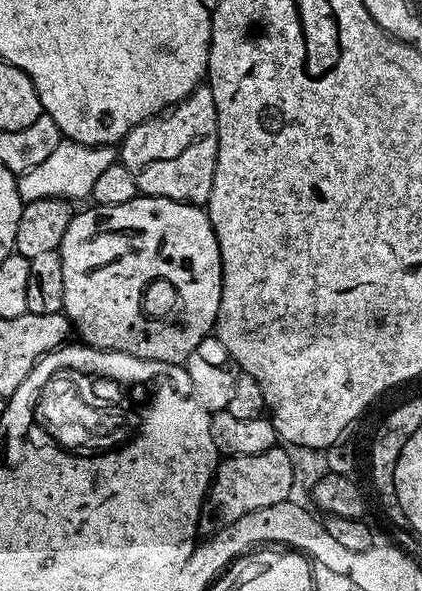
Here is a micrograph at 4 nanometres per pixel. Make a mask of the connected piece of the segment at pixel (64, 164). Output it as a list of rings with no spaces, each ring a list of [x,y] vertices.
[[[63,139],[57,145],[57,149],[49,153],[46,161],[41,161],[41,165],[36,165],[34,169],[18,176],[17,193],[24,204],[42,199],[86,200],[97,177],[101,177],[101,173],[105,173],[105,169],[109,169],[109,165],[116,162],[117,151],[114,146],[90,147],[84,143],[75,143],[71,139]]]

